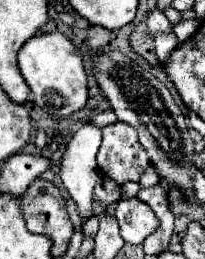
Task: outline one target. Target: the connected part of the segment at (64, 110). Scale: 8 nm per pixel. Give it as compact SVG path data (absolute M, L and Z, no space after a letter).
M37 34L19 50L19 70L31 88L31 100L51 116L71 116L87 104L87 74L81 52L65 34Z

